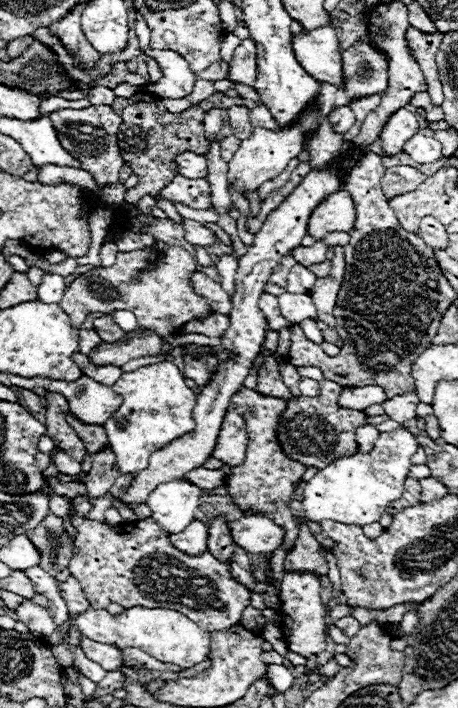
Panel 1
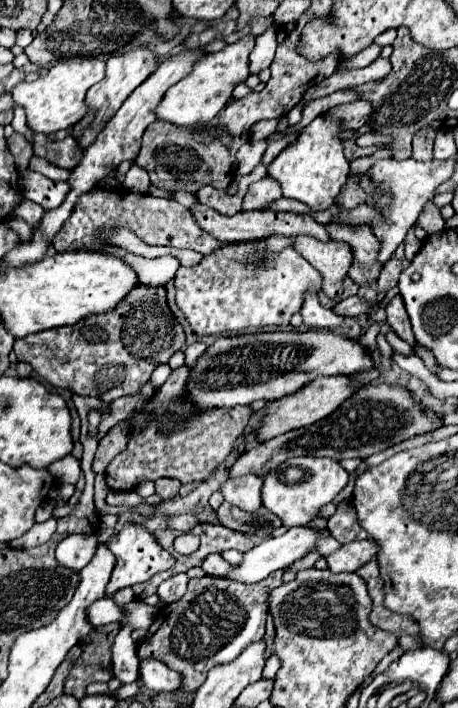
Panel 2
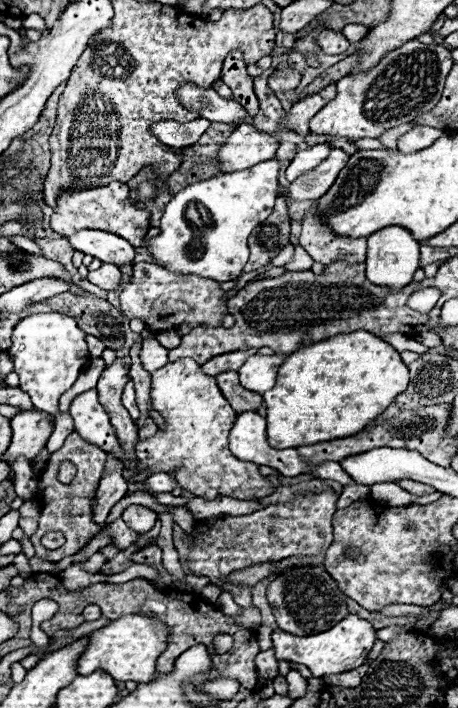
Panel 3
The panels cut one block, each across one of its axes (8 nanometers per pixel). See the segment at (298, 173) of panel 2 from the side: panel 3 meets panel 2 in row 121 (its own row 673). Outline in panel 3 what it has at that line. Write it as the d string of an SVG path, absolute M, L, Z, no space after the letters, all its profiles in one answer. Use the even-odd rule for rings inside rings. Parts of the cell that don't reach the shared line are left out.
M350 614L334 628L320 632L320 634L312 634L312 636L294 636L294 634L288 634L282 630L274 630L272 642L276 648L278 660L284 658L284 660L290 660L296 664L304 664L312 670L312 676L322 678L326 674L340 674L340 672L348 672L348 670L362 666L368 652L372 650L372 646L376 642L376 630L368 620L362 620L354 614Z

